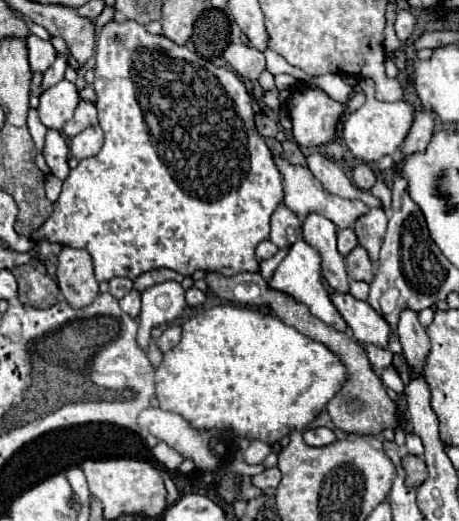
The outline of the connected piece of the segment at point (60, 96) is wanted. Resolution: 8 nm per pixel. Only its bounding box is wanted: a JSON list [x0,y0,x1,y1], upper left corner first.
[39,59,95,130]

